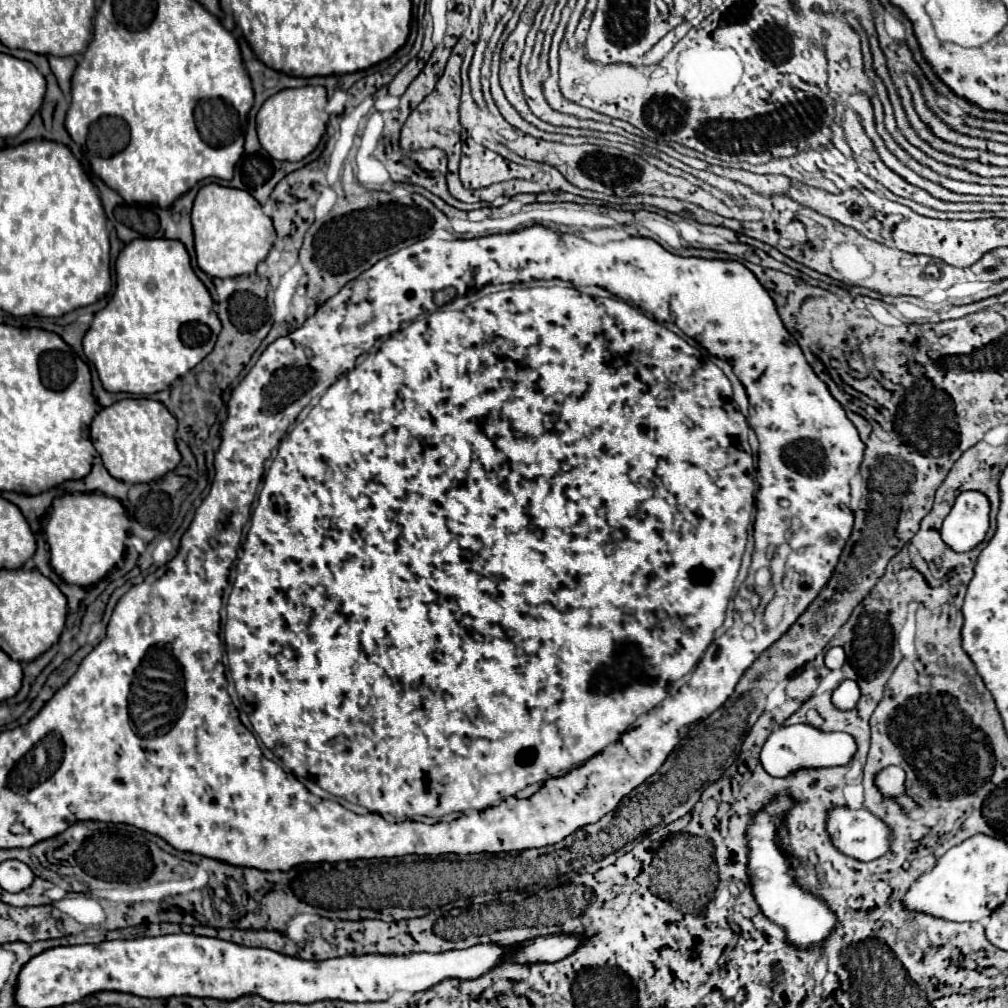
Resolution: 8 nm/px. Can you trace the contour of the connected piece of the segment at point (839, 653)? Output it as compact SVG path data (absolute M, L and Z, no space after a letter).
M830 648L828 652L826 652L826 666L828 668L842 668L842 664L844 664L844 650L842 648Z

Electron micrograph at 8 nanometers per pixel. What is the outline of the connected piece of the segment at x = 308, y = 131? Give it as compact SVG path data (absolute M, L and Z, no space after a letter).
M302 86L302 88L288 88L288 90L280 90L278 94L274 94L272 98L268 98L258 116L256 116L256 126L258 126L258 138L262 148L276 160L290 160L290 162L298 162L304 156L308 156L320 142L322 134L326 132L326 122L328 122L328 114L324 110L326 106L326 88L324 86Z

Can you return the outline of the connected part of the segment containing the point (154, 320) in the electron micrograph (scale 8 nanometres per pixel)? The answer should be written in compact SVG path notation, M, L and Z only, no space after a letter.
M136 238L126 244L116 260L116 292L112 300L94 314L84 334L84 354L96 366L108 392L154 394L166 390L176 378L200 364L216 346L222 324L214 312L214 300L190 266L182 242L168 238Z

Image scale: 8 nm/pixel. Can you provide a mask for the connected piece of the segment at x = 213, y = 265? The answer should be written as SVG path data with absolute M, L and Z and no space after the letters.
M214 182L198 190L192 210L192 226L196 238L196 262L208 276L214 278L252 274L256 264L268 256L276 238L272 220L262 212L262 206L250 192Z

